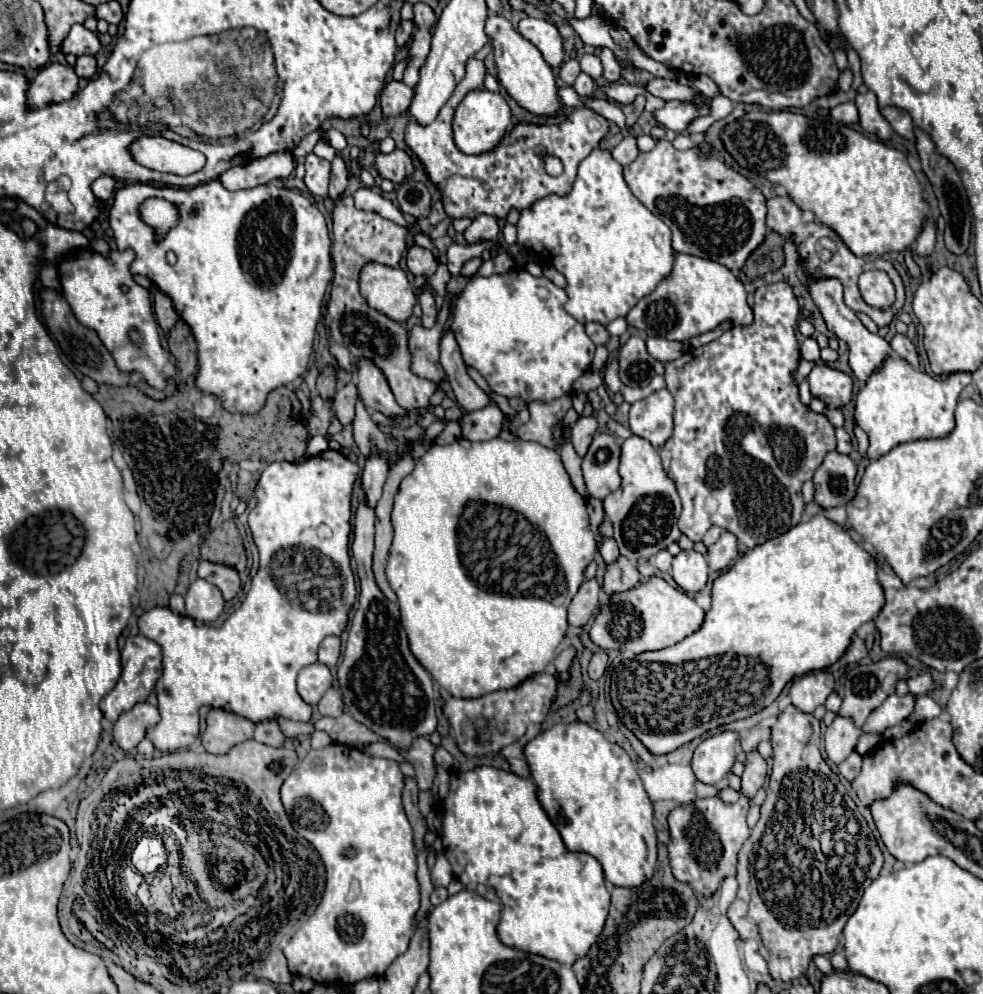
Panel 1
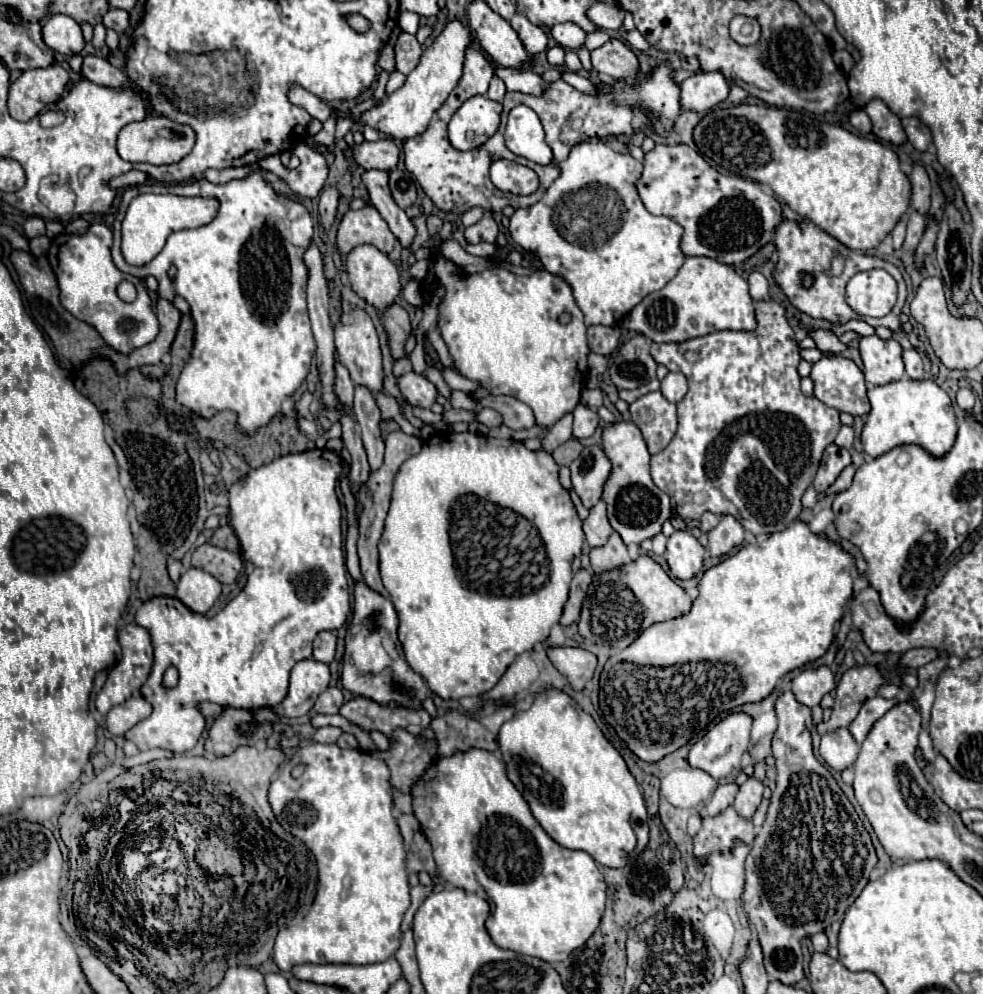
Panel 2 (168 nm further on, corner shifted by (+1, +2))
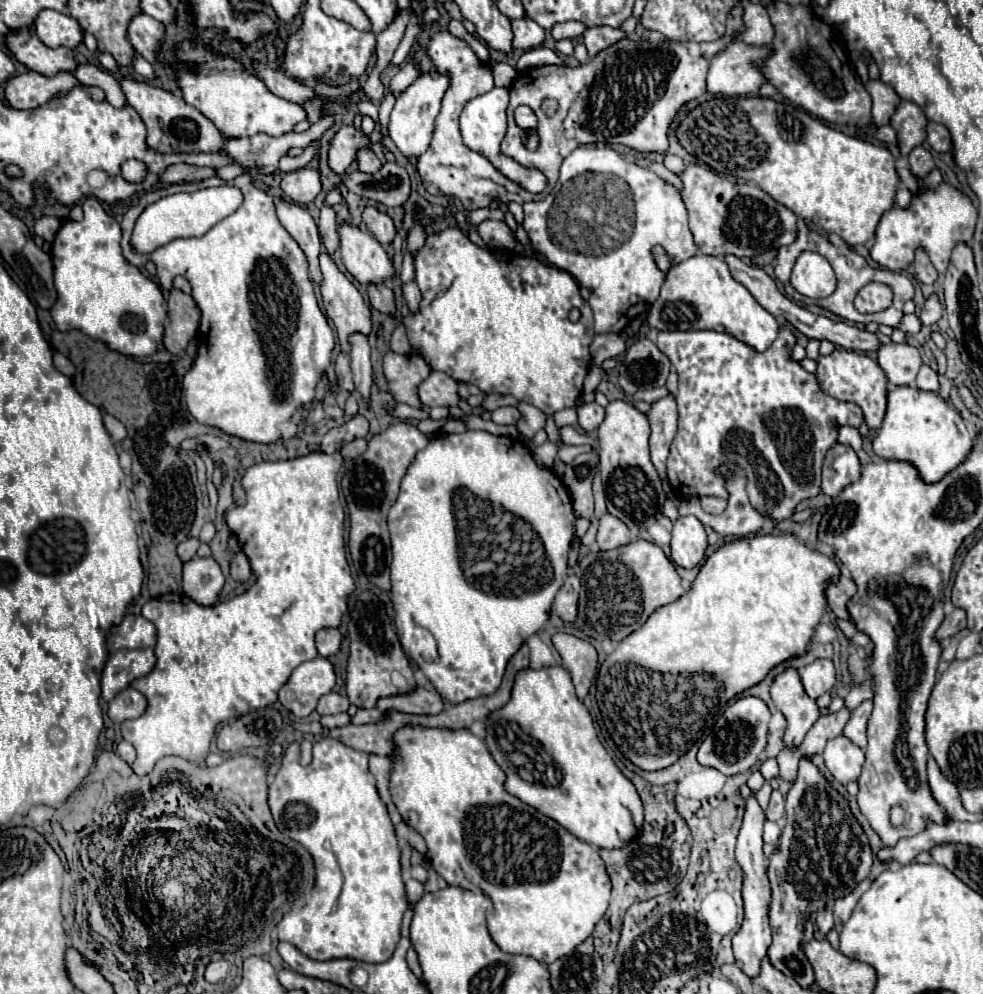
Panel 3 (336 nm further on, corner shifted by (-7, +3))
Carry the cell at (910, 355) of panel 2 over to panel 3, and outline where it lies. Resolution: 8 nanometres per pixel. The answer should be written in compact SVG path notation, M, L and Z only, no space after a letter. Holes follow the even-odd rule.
M928 365L920 367L918 379L916 379L918 389L922 391L932 391L932 393L940 393L940 383L938 383L938 373L934 369L930 369Z

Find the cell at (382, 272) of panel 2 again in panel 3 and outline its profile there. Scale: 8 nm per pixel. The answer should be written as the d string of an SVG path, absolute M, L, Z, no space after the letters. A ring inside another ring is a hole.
M338 223L338 235L342 263L346 271L362 285L384 281L394 275L394 267L374 235L350 223Z

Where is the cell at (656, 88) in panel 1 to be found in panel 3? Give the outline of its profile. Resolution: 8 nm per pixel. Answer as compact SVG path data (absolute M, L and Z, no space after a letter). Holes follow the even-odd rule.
M600 25L600 27L588 27L582 35L582 41L588 49L588 55L594 57L594 53L606 49L606 45L612 45L614 41L626 37L622 29L614 29L608 25Z

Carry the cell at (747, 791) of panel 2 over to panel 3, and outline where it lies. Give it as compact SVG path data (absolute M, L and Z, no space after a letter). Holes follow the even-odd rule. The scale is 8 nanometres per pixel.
M752 795L746 801L746 813L744 821L738 833L736 843L736 863L740 865L744 877L742 877L742 899L744 899L744 919L740 929L732 937L732 947L736 955L736 963L742 967L742 971L748 977L758 975L760 961L766 957L766 951L770 947L770 925L768 925L768 905L770 905L770 881L766 875L766 857L762 851L762 825L764 825L764 811L760 809L756 797Z

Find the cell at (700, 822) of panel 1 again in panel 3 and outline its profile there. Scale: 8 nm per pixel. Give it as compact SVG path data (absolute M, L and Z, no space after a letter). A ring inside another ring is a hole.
M766 821L766 825L764 825L764 843L776 845L780 841L780 835L782 835L782 827L778 823Z

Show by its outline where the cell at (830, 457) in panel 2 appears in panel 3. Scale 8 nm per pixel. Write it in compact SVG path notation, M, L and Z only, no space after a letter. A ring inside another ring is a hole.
M836 443L824 459L822 491L830 497L836 497L846 485L850 485L858 479L860 479L858 455L848 445Z

